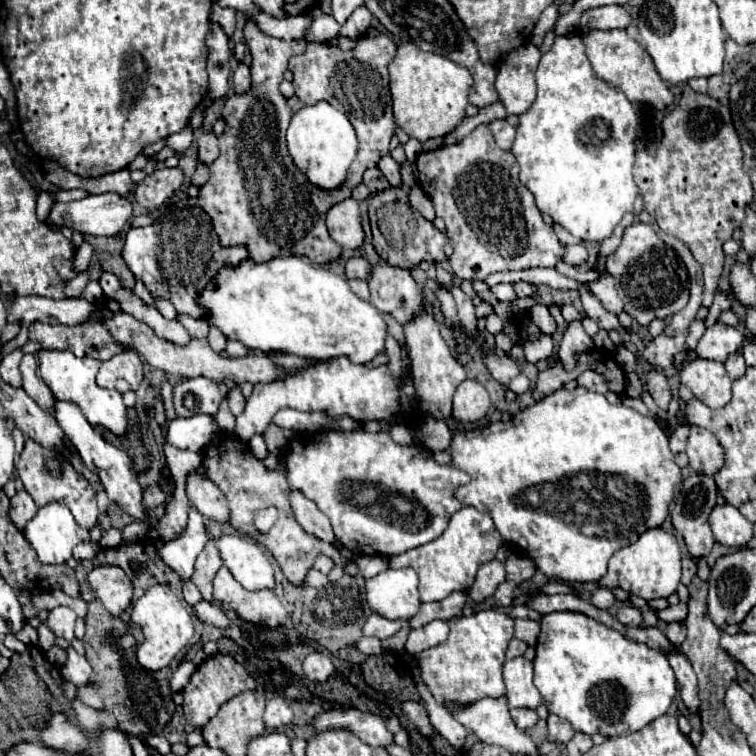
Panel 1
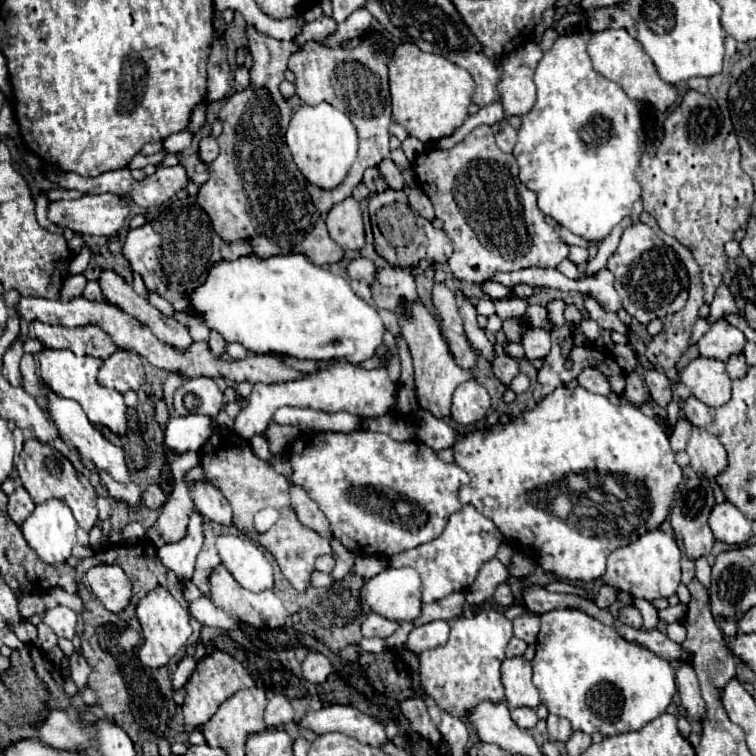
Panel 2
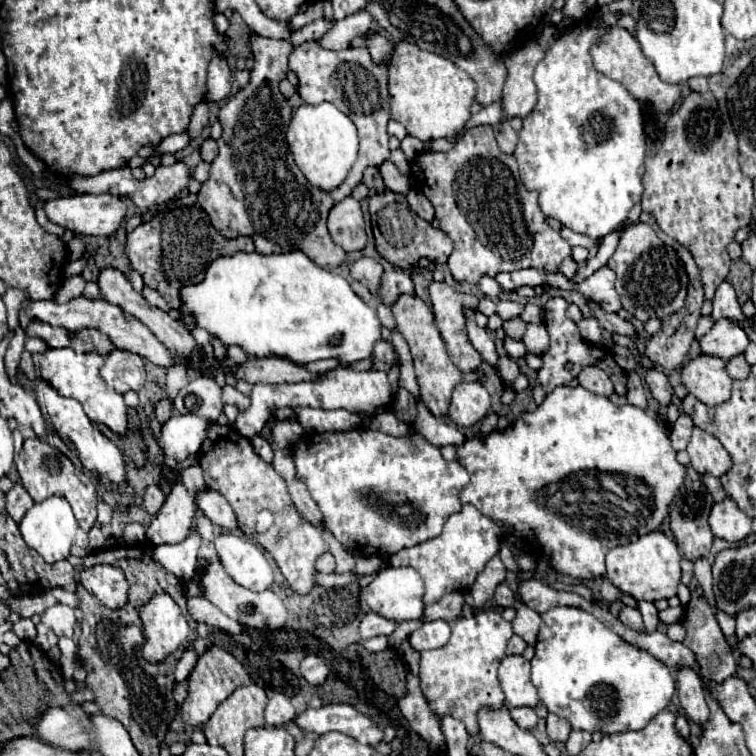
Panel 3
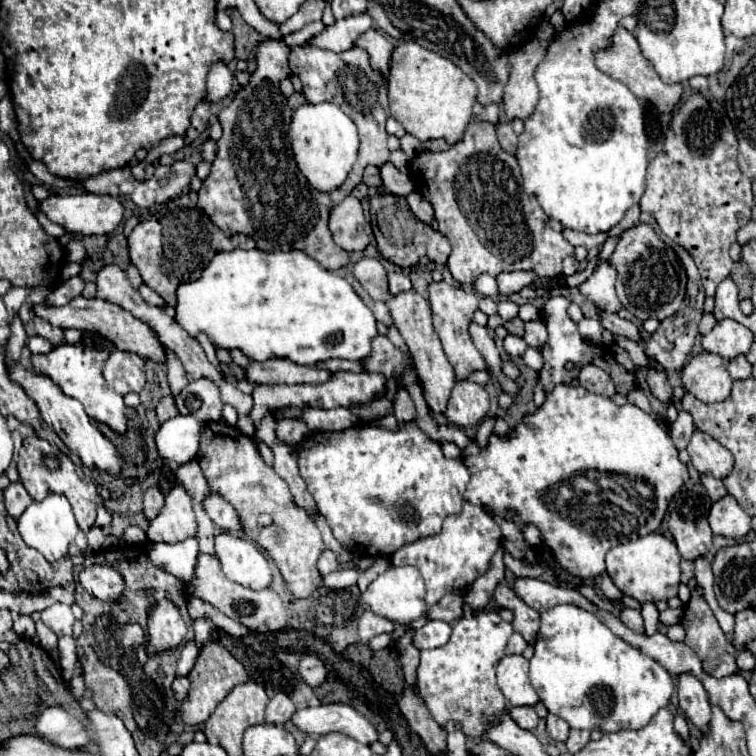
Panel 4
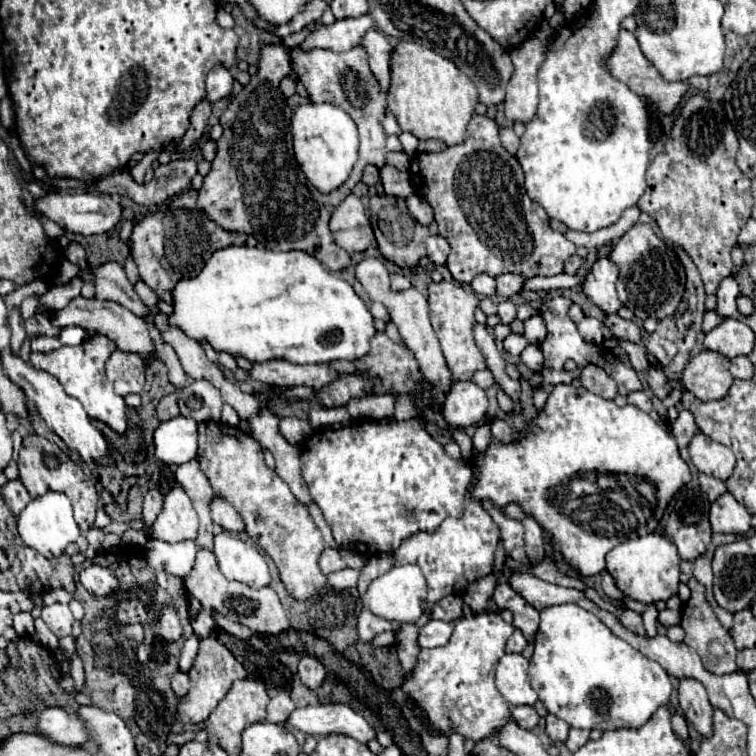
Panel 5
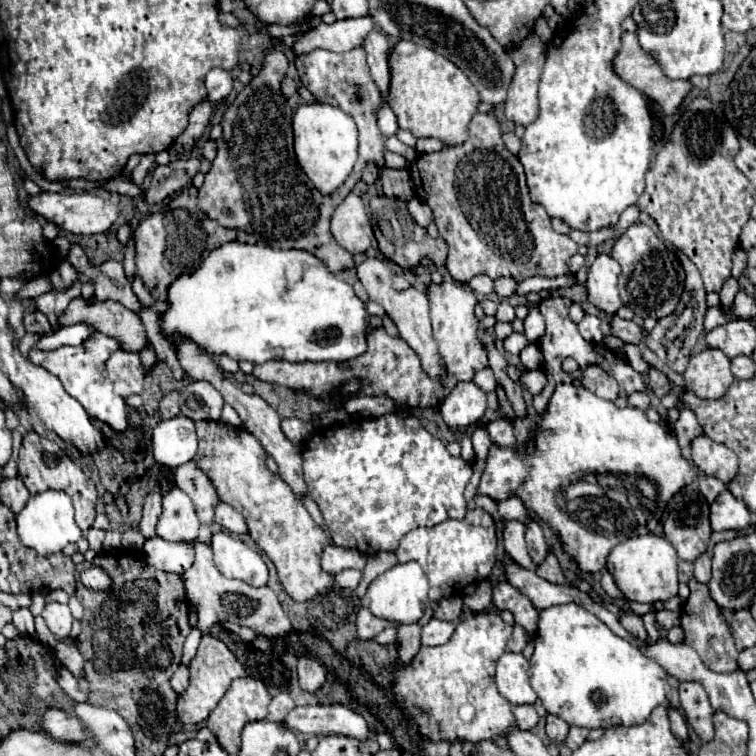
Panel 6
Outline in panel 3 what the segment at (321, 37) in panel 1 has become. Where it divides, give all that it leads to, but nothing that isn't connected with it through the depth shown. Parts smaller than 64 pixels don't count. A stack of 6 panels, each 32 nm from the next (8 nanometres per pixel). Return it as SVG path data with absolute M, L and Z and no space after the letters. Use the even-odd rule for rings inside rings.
M320 18L320 20L314 20L310 24L306 24L304 28L300 28L296 34L292 34L288 40L294 44L294 46L300 46L308 40L320 40L320 36L324 36L324 32L328 32L328 28L332 28L334 22L326 20L326 18Z

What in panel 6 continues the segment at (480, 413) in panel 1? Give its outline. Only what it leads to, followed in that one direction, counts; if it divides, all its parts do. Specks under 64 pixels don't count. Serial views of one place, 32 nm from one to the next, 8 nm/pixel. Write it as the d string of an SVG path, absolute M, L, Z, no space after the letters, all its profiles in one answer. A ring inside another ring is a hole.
M460 382L442 400L440 414L448 428L468 428L482 420L488 408L486 394L474 382Z

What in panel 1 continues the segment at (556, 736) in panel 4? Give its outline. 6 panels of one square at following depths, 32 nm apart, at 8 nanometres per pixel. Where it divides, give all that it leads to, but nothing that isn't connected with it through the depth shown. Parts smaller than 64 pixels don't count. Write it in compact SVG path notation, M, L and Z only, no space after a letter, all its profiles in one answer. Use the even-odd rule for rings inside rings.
M550 714L550 718L548 718L548 732L550 732L550 740L562 742L562 744L566 744L574 736L574 728L566 720L562 720L554 714Z

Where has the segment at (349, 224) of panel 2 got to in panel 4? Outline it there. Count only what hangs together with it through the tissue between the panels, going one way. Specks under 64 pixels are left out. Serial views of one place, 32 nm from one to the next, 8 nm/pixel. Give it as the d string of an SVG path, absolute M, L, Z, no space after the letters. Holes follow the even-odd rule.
M346 196L336 208L330 212L330 232L334 242L346 252L364 250L370 242L364 228L368 225L360 200L354 196Z

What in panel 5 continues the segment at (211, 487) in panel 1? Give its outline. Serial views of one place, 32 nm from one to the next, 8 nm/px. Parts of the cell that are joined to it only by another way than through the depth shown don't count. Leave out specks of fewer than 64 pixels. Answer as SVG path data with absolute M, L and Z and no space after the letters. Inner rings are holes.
M212 498L210 512L212 512L212 522L222 526L224 530L228 530L228 532L242 532L244 530L244 522L242 522L240 514L226 500Z

